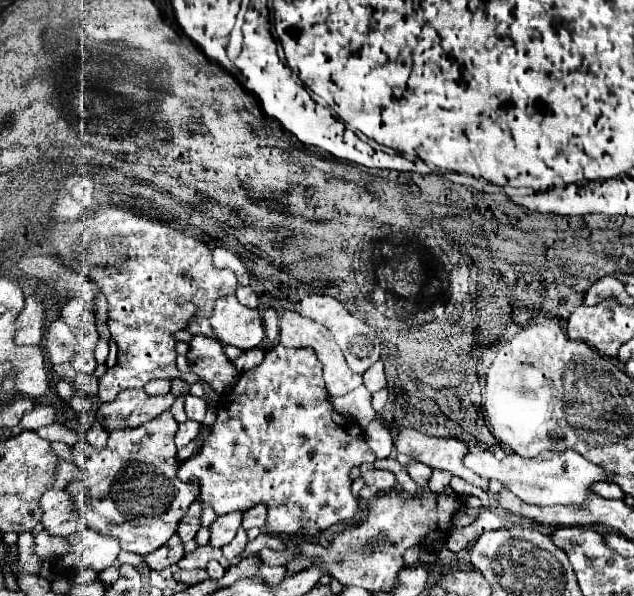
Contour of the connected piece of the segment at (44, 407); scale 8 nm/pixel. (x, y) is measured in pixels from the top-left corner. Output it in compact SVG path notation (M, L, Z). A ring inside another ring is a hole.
M36 404L32 412L28 412L22 422L20 428L22 430L38 430L42 426L48 426L54 422L54 408L48 404Z

